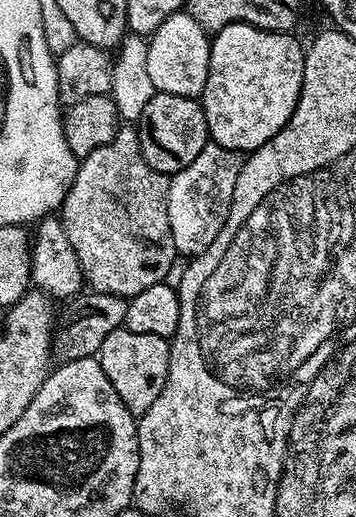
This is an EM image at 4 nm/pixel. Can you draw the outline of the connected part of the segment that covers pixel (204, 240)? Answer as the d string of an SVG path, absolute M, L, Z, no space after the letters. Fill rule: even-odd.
M209 142L186 168L171 175L168 181L167 215L171 239L177 253L184 258L200 255L214 242L229 214L234 185L243 166L239 151Z

